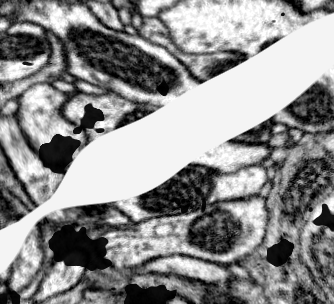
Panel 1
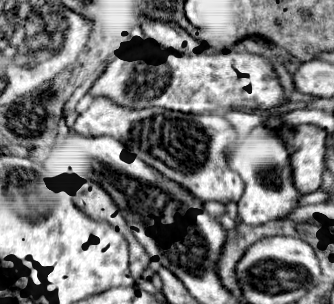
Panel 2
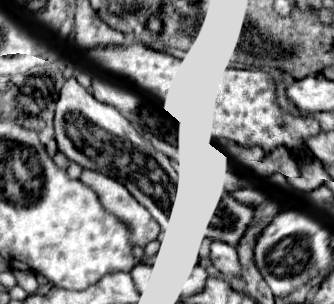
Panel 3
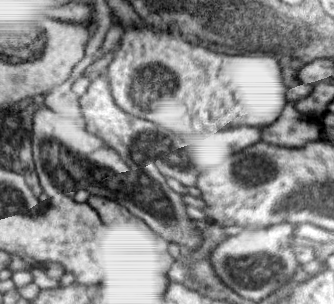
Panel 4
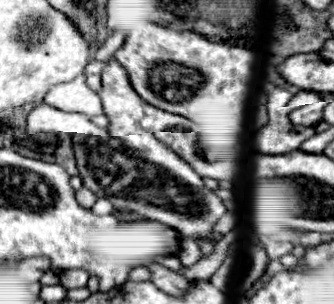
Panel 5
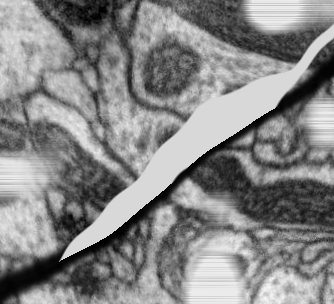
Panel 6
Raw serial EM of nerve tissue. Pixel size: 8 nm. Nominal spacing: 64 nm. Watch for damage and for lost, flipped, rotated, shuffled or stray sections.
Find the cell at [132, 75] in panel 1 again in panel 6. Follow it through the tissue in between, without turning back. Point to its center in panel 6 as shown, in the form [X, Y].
[81, 165]

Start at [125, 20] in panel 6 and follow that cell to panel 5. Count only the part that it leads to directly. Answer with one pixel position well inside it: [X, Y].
[117, 41]

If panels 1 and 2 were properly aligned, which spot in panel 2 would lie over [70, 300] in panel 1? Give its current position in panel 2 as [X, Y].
[310, 51]

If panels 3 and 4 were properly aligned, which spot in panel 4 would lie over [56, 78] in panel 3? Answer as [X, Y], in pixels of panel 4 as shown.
[29, 110]

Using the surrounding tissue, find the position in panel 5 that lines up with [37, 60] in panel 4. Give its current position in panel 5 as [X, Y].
[50, 51]

